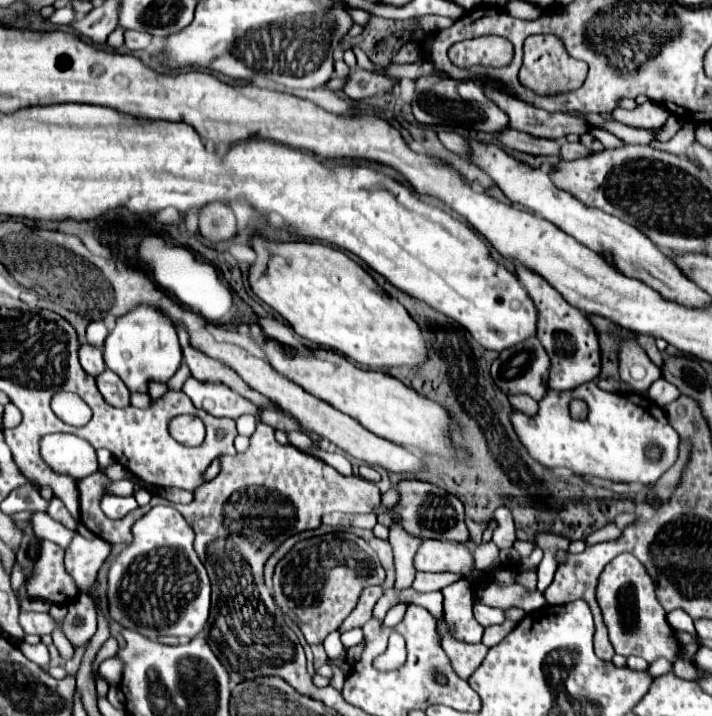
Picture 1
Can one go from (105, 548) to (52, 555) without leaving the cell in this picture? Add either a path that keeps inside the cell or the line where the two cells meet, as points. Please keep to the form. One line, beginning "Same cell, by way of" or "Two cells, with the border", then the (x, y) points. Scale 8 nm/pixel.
Two cells, with the border (65, 550), (64, 562), (66, 570), (71, 574), (71, 577), (73, 577), (74, 582), (76, 582), (78, 590), (81, 593)

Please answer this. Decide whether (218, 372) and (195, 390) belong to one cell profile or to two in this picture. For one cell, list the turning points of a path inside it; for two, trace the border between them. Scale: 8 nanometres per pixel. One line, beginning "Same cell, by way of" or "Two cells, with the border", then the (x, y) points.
Two cells, with the border (192, 376), (201, 381), (224, 383), (233, 391), (245, 397), (245, 399), (252, 401), (259, 409)

